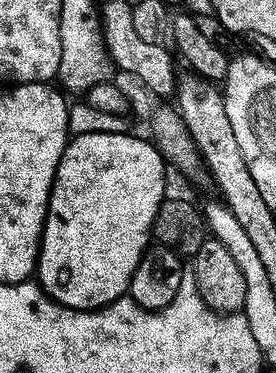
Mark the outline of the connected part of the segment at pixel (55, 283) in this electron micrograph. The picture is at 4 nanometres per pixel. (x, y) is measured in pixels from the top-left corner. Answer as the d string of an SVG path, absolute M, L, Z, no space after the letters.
M126 131L119 133L89 133L71 136L65 150L61 154L61 162L55 171L55 181L51 187L51 197L47 203L47 217L43 223L43 241L39 244L39 262L37 265L37 283L51 300L56 300L63 308L72 308L82 312L93 312L96 308L106 308L107 305L128 295L131 279L141 262L144 252L152 243L152 228L158 208L165 199L163 191L167 188L168 165L162 152L155 147L150 139L142 140L139 136L129 136Z

